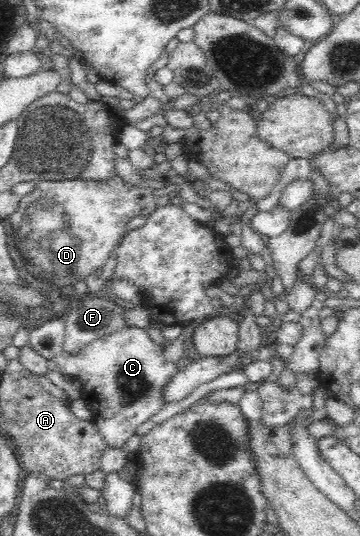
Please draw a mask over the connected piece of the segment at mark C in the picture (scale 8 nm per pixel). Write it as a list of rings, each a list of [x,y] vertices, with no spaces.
[[[141,327],[121,329],[112,335],[94,340],[84,346],[78,354],[65,354],[55,356],[48,362],[48,370],[71,376],[81,383],[81,396],[84,403],[92,412],[92,422],[102,434],[105,442],[111,448],[121,448],[133,435],[137,426],[147,422],[155,416],[165,404],[169,402],[164,397],[164,392],[171,380],[181,372],[185,362],[171,362],[164,356],[165,348],[151,339],[149,333]]]

